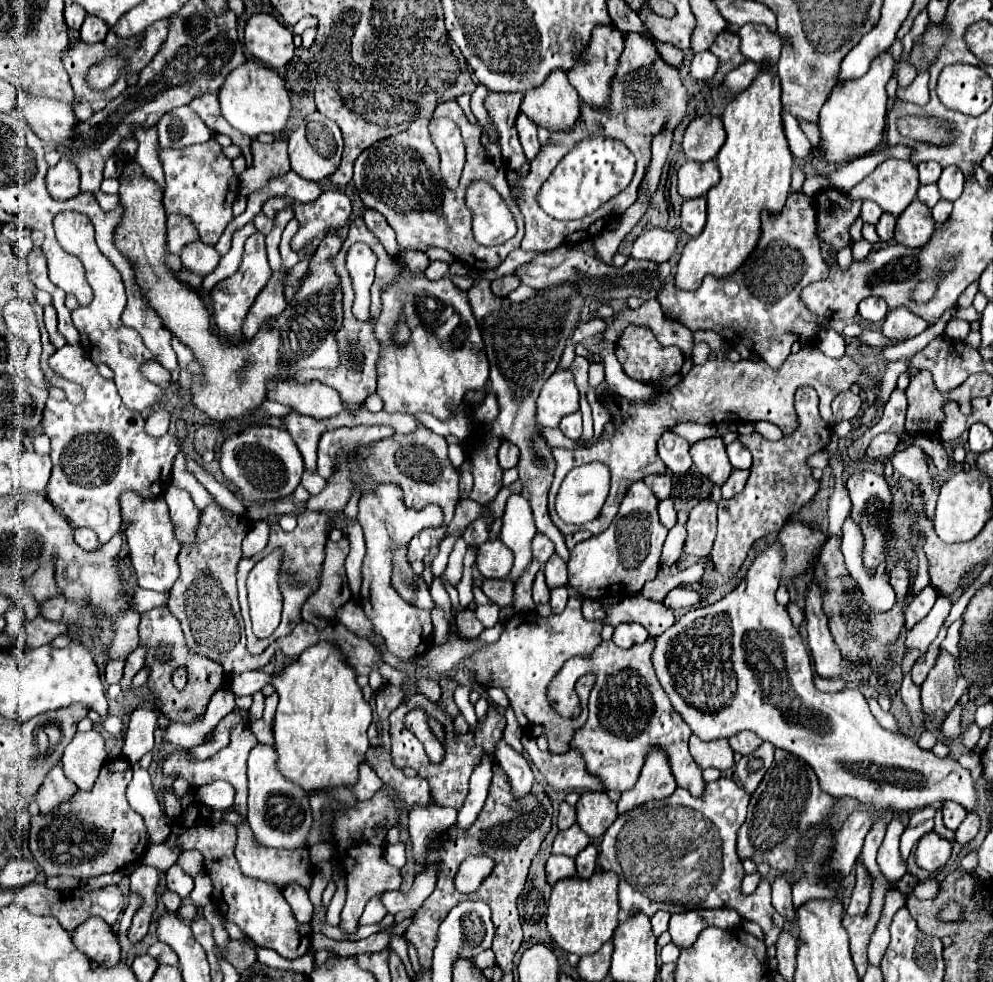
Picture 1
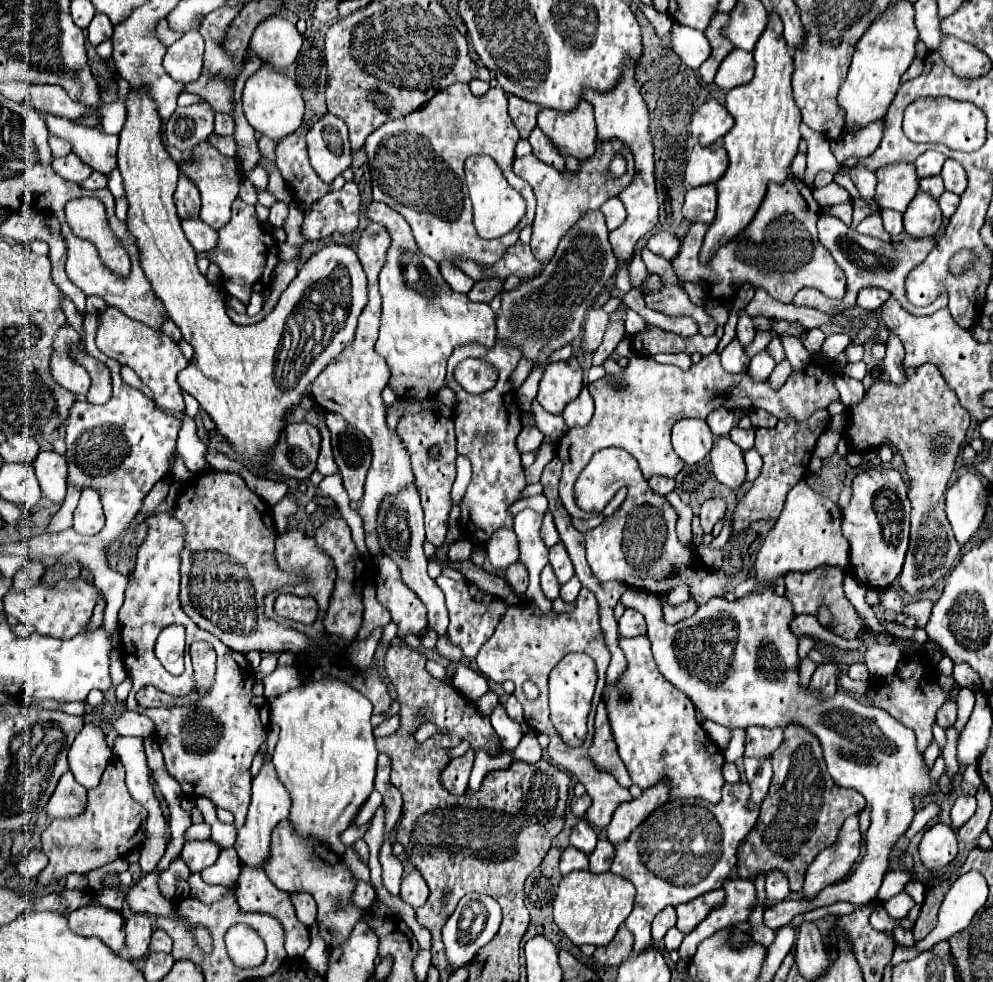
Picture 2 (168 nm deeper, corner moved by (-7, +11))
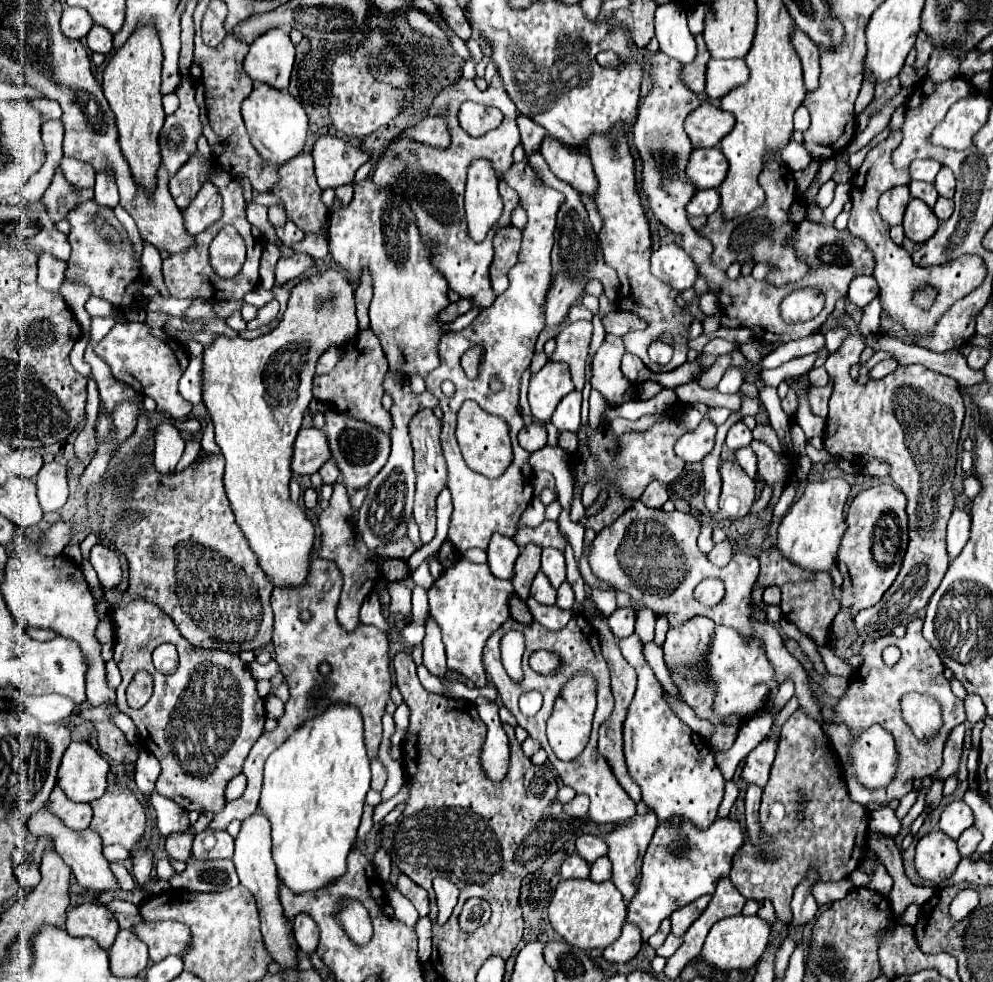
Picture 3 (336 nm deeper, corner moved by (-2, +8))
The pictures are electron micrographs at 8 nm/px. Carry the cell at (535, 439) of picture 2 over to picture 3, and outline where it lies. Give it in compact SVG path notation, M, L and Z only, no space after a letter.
M533 422L529 426L523 426L519 432L519 444L527 452L535 452L547 444L547 428L543 422Z

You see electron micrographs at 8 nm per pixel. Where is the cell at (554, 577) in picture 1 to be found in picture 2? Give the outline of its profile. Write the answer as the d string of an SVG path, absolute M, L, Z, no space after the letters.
M562 543L550 547L550 565L552 565L560 583L566 583L574 575L574 565L572 565Z

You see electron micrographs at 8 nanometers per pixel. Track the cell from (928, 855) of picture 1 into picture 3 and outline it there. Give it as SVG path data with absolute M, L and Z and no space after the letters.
M941 830L925 834L917 842L915 868L921 878L935 886L945 882L951 876L951 872L955 872L959 860L961 856L957 852L957 842Z

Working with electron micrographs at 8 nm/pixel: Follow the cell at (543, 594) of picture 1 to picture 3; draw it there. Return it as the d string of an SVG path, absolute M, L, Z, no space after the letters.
M539 572L531 584L531 596L539 602L539 604L555 604L555 588L551 586L551 582L547 580L547 576L543 572Z

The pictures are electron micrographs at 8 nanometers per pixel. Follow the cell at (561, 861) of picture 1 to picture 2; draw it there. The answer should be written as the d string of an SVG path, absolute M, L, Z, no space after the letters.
M566 847L560 859L560 871L562 875L568 875L574 869L588 869L588 855L580 853L576 847Z

